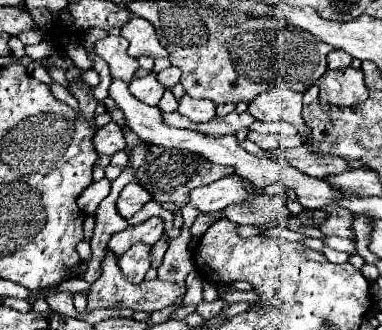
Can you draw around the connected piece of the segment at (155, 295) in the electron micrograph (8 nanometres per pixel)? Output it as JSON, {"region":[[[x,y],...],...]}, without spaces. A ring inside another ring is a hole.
{"region":[[[108,249],[104,259],[102,259],[102,275],[90,287],[88,311],[98,309],[98,307],[112,307],[114,303],[122,303],[124,307],[132,307],[136,311],[158,311],[158,309],[164,309],[164,307],[172,305],[174,301],[178,301],[184,295],[184,291],[186,291],[186,285],[162,281],[158,277],[154,281],[142,281],[138,285],[128,283],[128,279],[124,279],[124,275],[118,267],[118,257],[112,255],[112,251]]]}

